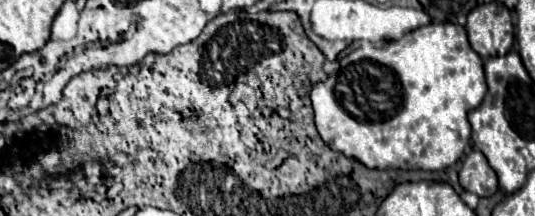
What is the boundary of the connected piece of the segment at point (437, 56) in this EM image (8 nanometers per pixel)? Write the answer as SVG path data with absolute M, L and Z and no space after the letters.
M447 22L421 26L381 48L365 42L339 60L337 74L313 86L311 102L317 132L331 150L375 170L443 170L463 156L471 136L467 114L481 104L485 92L481 56L469 46L465 28Z

